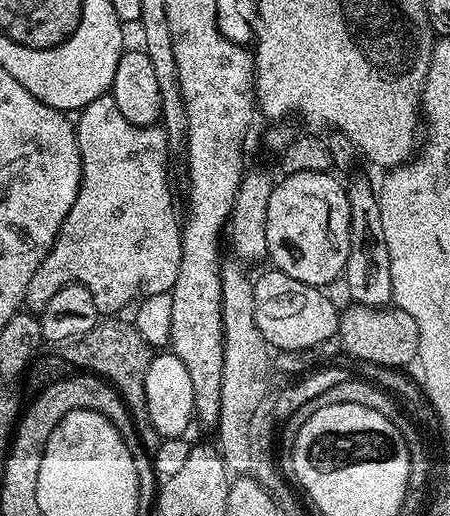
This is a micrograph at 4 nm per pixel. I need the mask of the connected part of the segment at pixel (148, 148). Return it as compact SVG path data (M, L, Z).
M107 93L77 112L76 134L82 162L80 189L76 201L72 201L72 209L68 209L68 217L64 217L60 225L52 249L44 257L40 269L32 273L32 281L28 281L24 307L31 313L41 313L44 305L48 305L64 285L79 283L92 293L98 312L122 313L129 303L134 305L156 293L170 292L176 285L176 273L180 273L182 224L170 196L166 131L161 125L132 125L132 121L120 113L114 96Z

